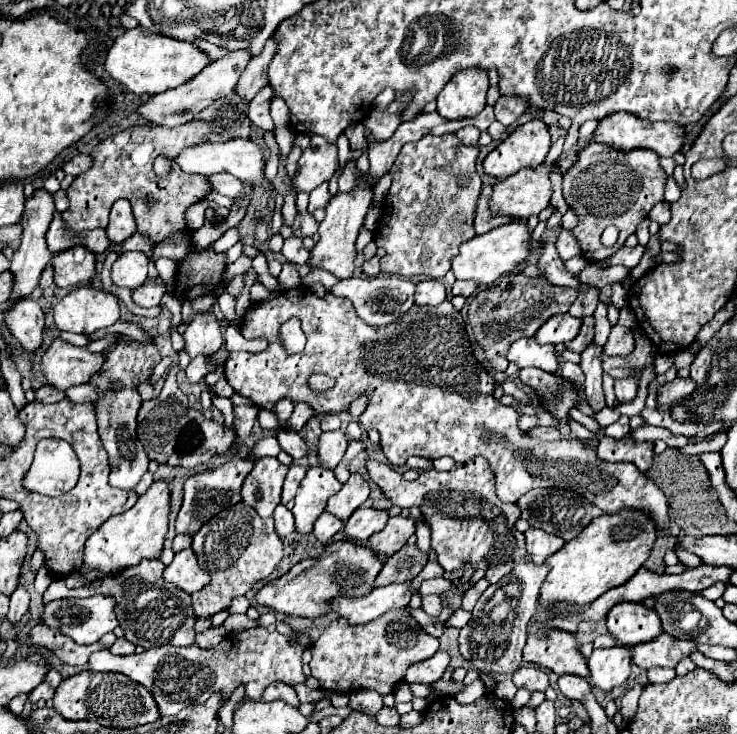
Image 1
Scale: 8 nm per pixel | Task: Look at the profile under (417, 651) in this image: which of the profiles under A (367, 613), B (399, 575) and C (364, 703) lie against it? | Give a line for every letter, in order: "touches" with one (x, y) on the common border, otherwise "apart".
A: touches (373, 619)
B: apart
C: touches (368, 689)

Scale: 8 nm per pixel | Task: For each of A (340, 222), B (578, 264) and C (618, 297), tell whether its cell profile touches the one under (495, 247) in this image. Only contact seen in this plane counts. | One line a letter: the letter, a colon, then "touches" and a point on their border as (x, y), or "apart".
A: apart
B: apart
C: apart

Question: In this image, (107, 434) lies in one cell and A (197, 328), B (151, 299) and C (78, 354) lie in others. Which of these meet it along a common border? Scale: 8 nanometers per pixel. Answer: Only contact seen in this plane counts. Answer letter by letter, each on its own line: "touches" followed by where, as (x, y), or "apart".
A: apart
B: apart
C: touches (100, 370)

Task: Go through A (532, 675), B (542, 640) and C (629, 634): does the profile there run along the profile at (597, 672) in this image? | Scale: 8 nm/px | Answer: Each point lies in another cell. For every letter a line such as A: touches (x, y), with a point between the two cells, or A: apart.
A: apart
B: touches (587, 669)
C: touches (623, 645)

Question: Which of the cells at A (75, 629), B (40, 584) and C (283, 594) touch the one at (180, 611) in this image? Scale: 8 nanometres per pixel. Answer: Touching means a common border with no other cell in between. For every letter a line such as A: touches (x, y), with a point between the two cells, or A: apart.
A: touches (89, 597)
B: touches (48, 586)
C: apart

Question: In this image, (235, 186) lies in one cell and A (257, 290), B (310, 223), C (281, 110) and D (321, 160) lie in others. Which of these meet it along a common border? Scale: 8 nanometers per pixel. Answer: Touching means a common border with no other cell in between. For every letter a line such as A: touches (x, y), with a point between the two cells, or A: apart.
A: apart
B: apart
C: apart
D: apart

